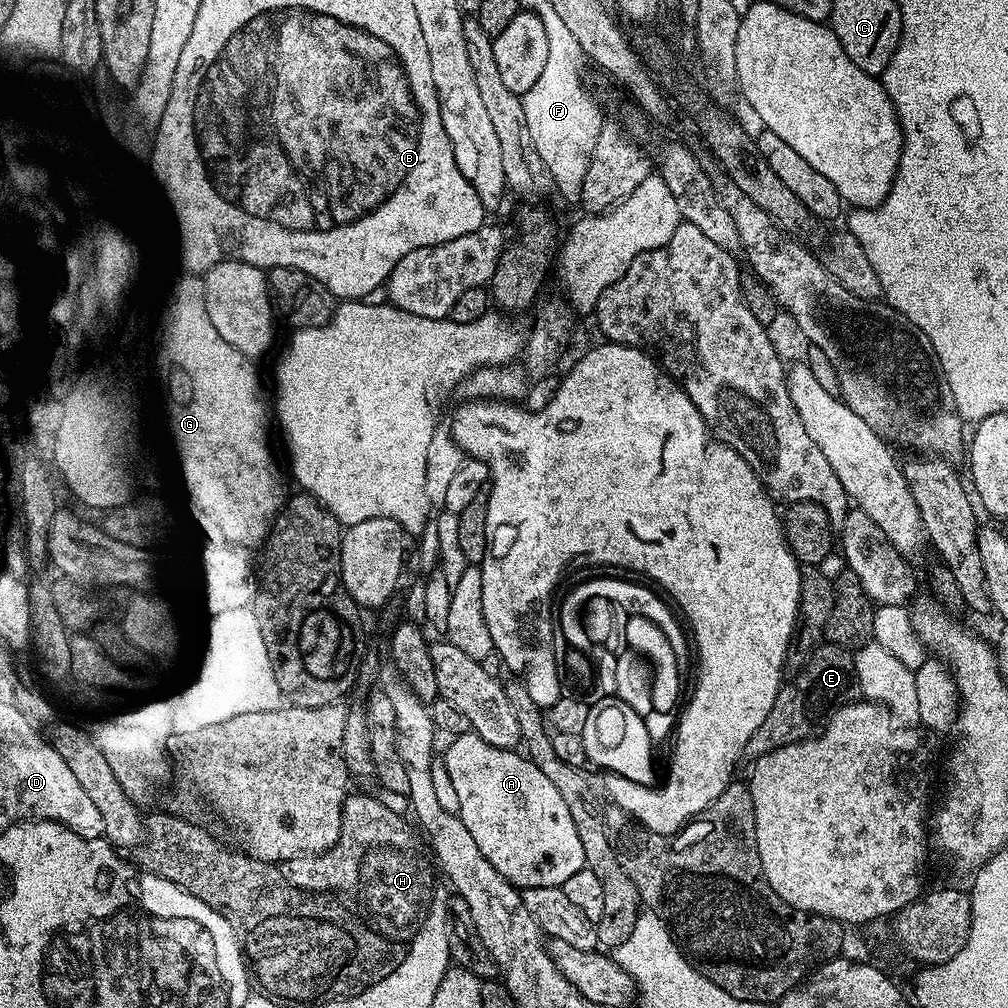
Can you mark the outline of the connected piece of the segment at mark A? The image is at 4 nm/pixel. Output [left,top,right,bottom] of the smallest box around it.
[442,731,584,890]

